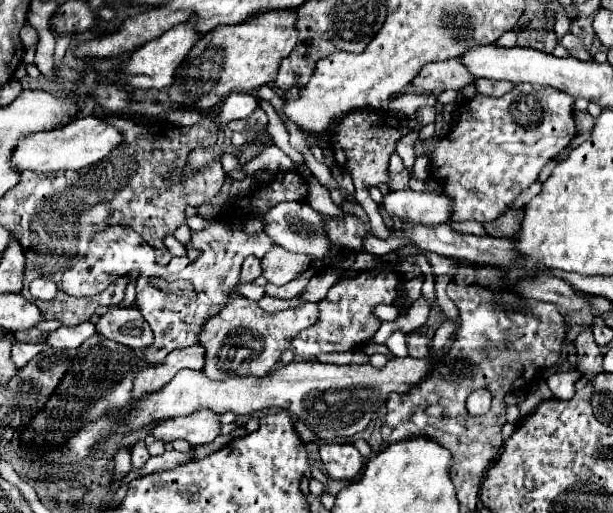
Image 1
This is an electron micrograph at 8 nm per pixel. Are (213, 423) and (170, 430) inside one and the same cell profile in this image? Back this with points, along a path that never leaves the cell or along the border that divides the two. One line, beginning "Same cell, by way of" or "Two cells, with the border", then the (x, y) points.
Same cell, by way of (192, 425)

